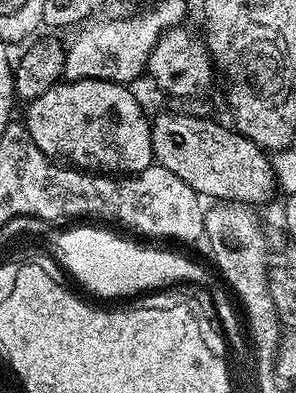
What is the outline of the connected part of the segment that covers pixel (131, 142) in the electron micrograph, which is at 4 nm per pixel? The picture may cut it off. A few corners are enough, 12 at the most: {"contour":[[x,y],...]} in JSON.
{"contour":[[55,83],[27,104],[34,145],[81,171],[153,166],[123,83]]}

